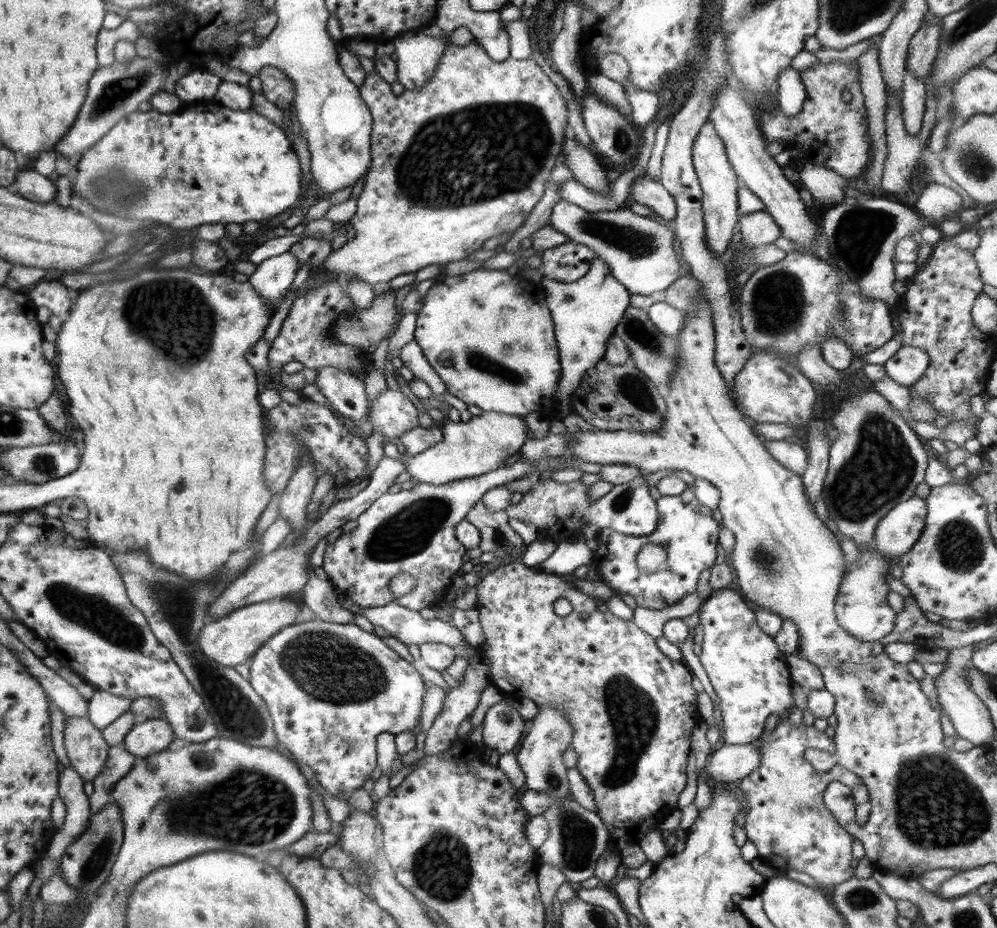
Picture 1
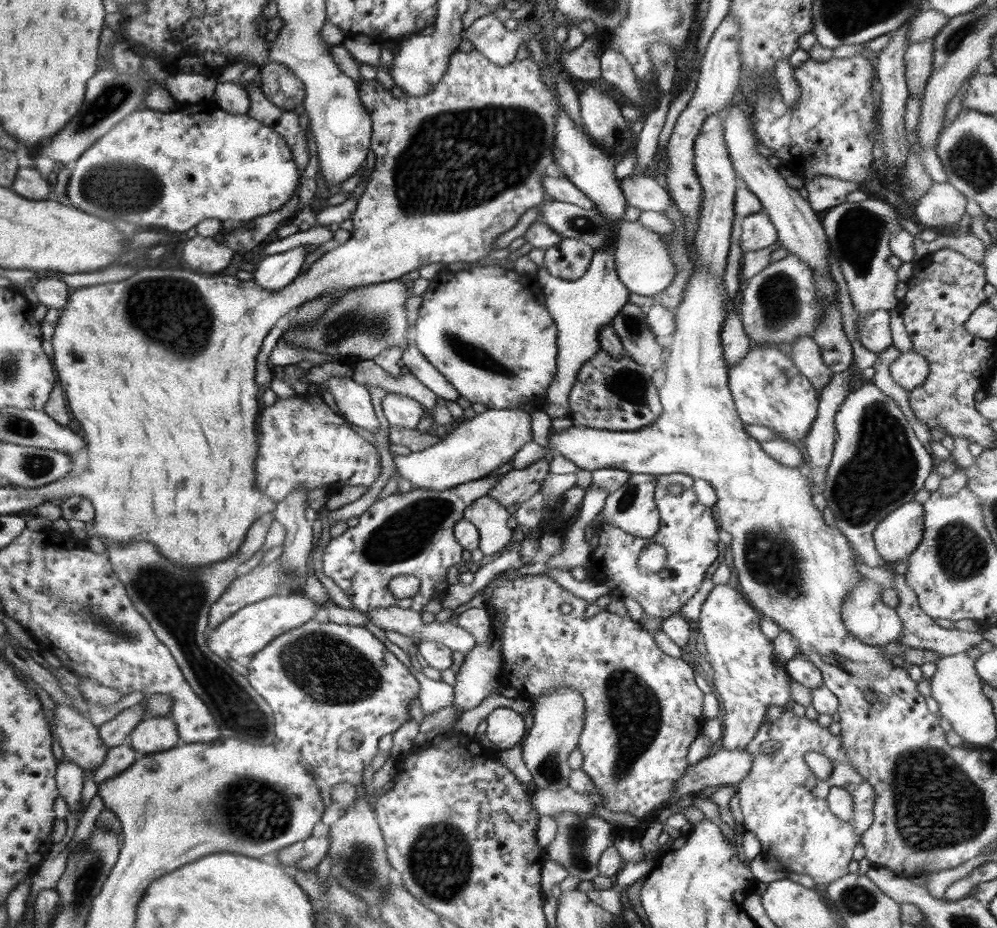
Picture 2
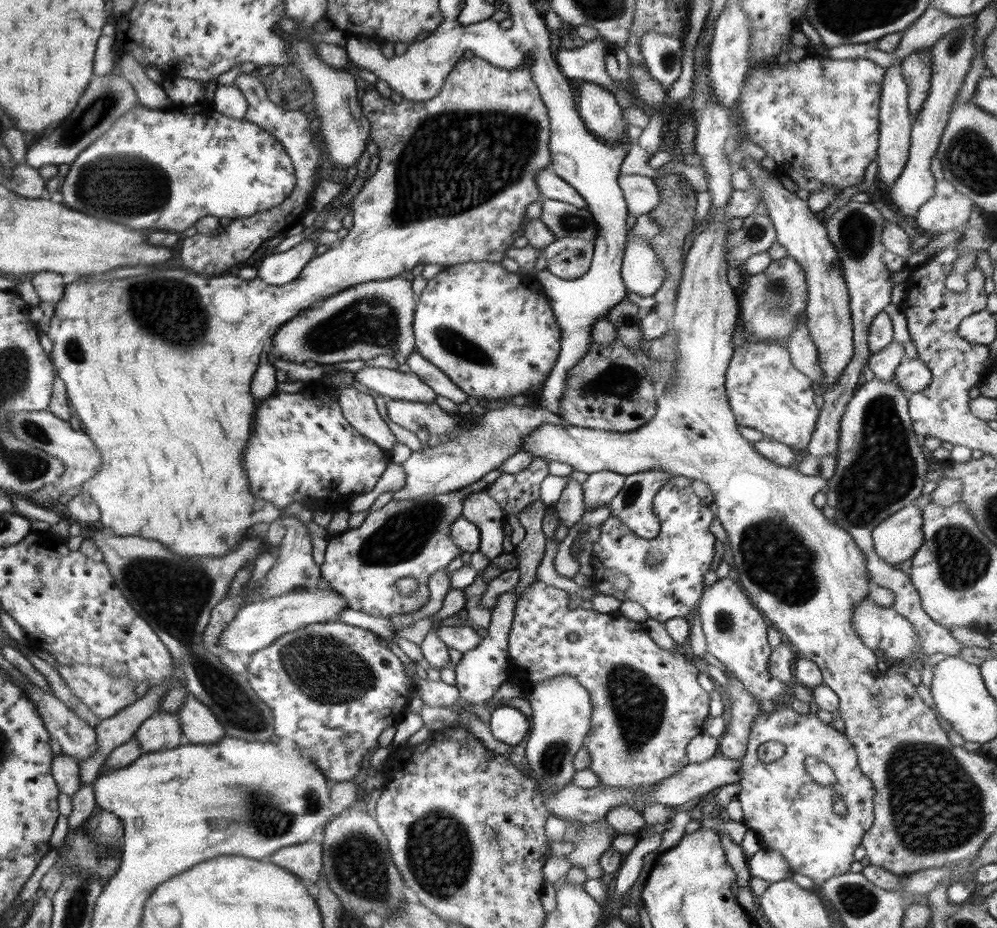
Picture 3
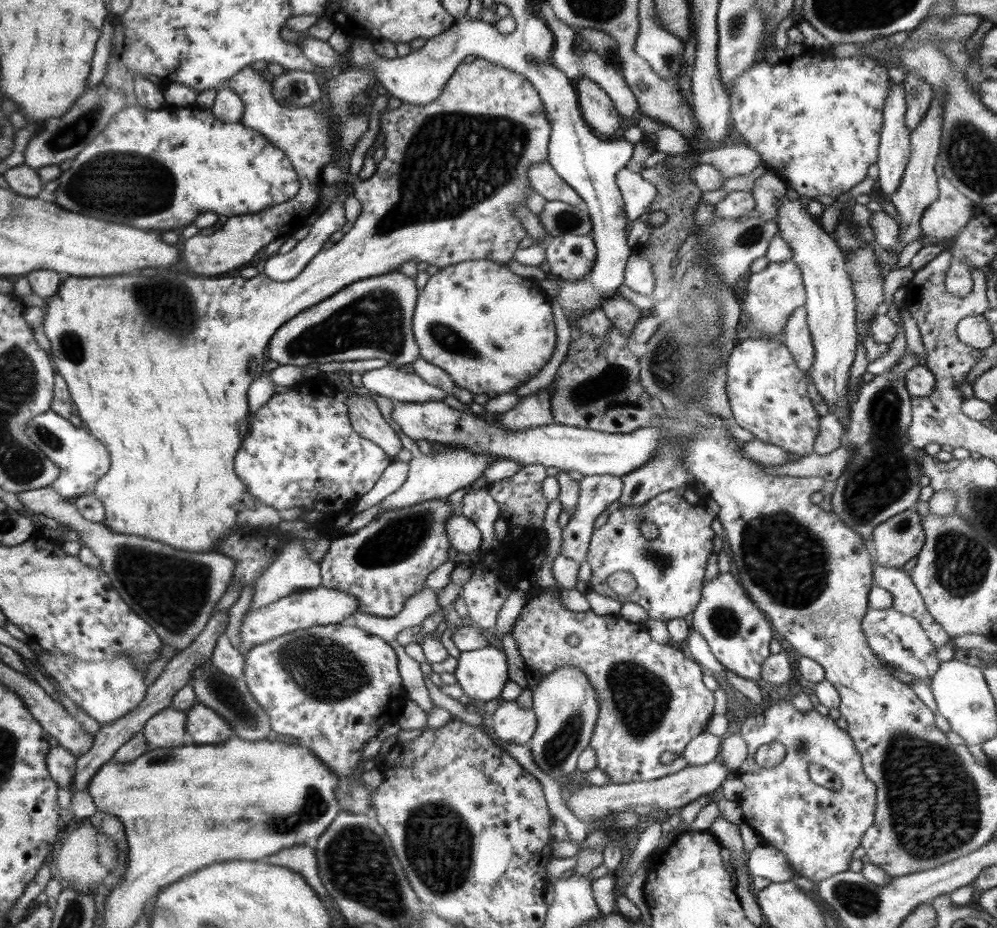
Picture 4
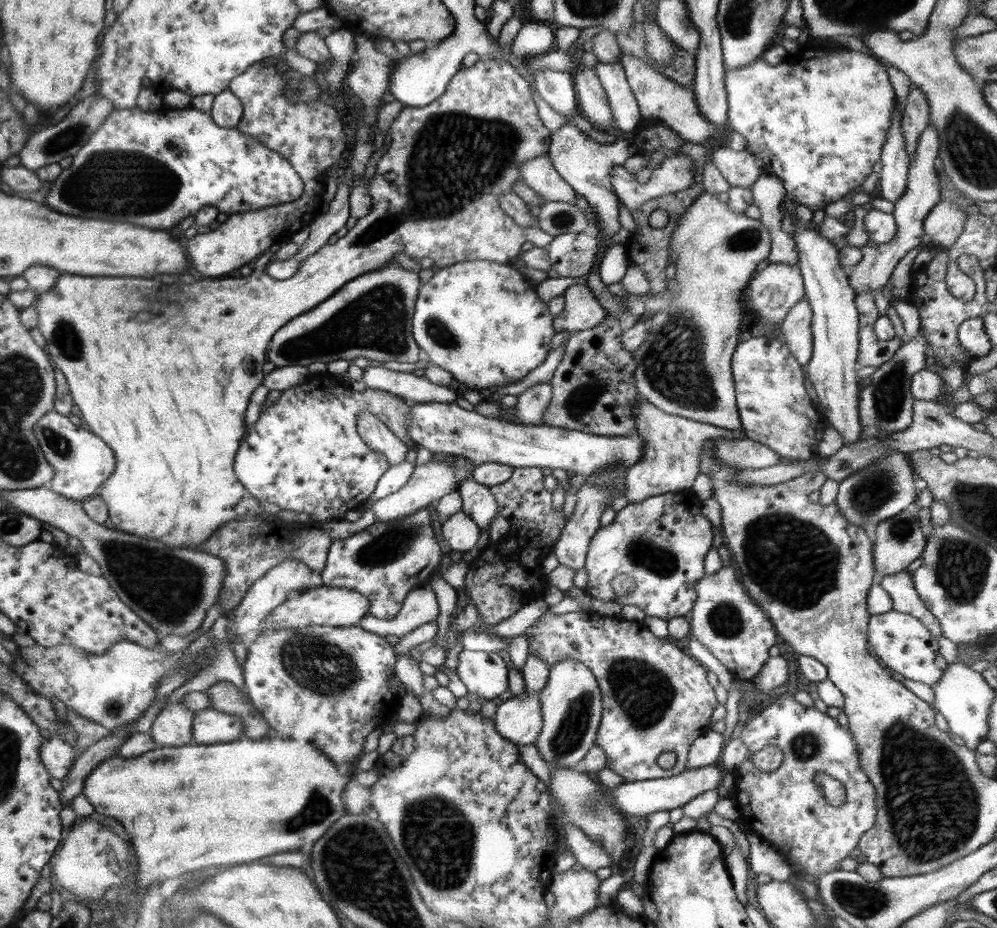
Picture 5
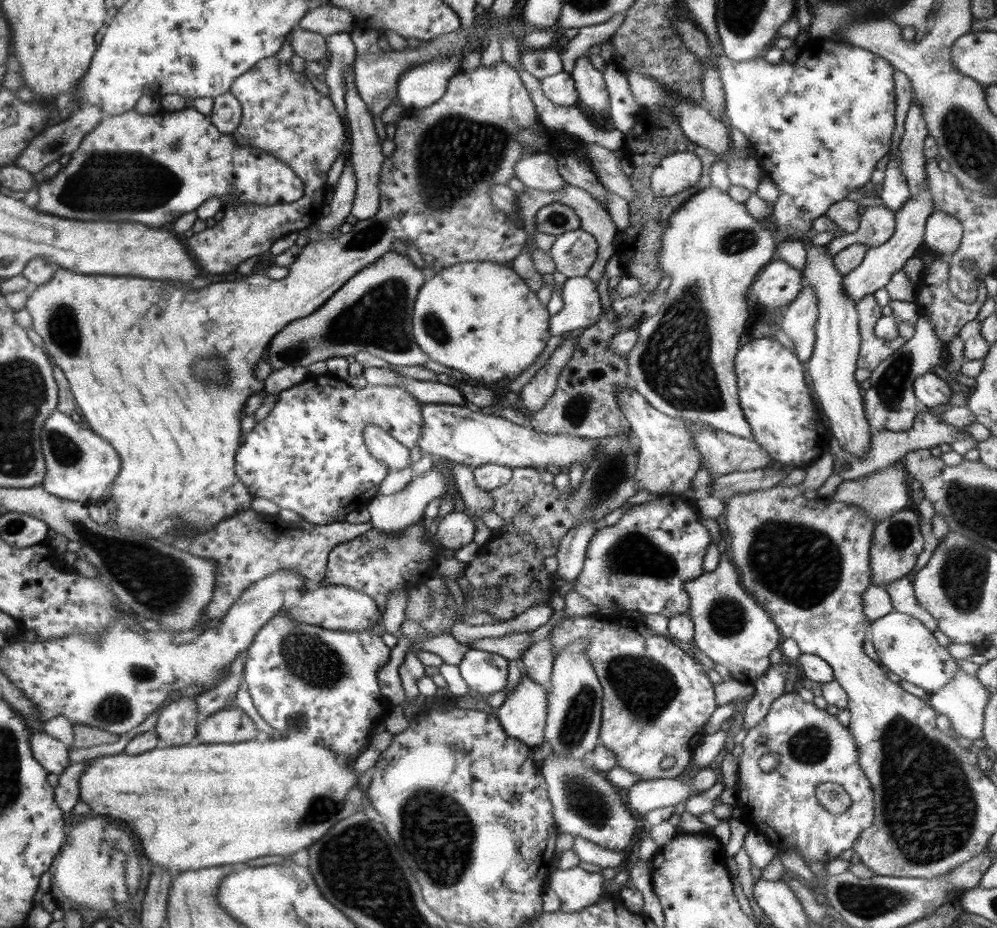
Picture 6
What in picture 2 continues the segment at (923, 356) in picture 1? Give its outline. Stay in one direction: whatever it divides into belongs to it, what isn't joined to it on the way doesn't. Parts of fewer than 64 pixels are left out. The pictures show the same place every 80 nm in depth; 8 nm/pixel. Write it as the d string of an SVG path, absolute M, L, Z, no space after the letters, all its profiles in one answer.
M911 350L900 352L900 357L894 359L890 365L890 374L902 388L908 392L918 388L926 380L929 373L929 363L924 356Z

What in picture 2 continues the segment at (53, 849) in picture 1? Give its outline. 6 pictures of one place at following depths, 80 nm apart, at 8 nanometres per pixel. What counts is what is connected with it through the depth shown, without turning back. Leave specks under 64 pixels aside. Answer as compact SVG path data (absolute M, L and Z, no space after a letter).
M63 760L57 763L55 779L59 796L69 804L72 813L80 812L80 792L85 772L72 761Z

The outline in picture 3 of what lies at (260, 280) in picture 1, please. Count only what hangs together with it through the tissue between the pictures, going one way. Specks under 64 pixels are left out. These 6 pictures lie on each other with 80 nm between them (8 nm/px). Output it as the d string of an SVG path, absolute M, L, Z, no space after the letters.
M308 235L298 245L290 250L280 253L273 253L264 258L257 269L257 276L266 284L285 285L298 278L300 271L315 256L317 248L316 237Z

